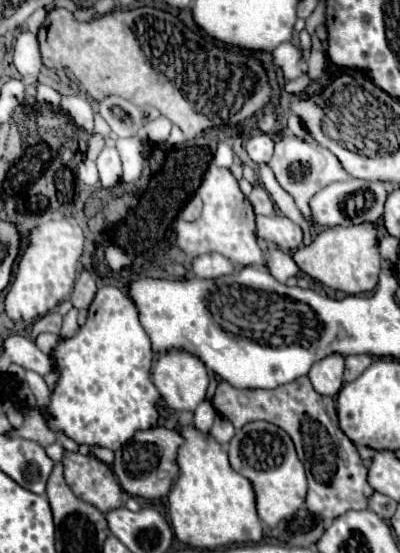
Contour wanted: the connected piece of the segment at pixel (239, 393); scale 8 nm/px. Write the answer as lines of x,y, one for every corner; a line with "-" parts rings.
308,377
278,389
234,389
226,381
220,381
212,405
236,429
248,421
262,419
278,425
292,437
308,477
306,509
310,513
330,521
350,509
368,509
368,499
374,493
366,481
368,469
364,467
354,443
340,431
338,423
324,409
324,397
312,389

